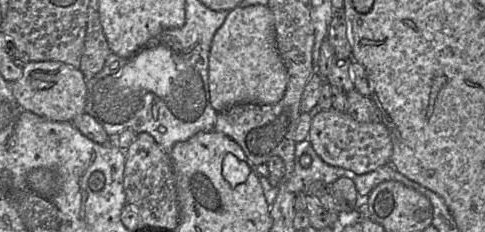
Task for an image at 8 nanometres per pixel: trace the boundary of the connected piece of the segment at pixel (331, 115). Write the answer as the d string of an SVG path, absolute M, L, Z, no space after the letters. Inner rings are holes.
M334 108L321 110L312 117L307 139L328 165L341 167L358 175L390 164L393 145L389 130L382 122L358 122L347 112Z

